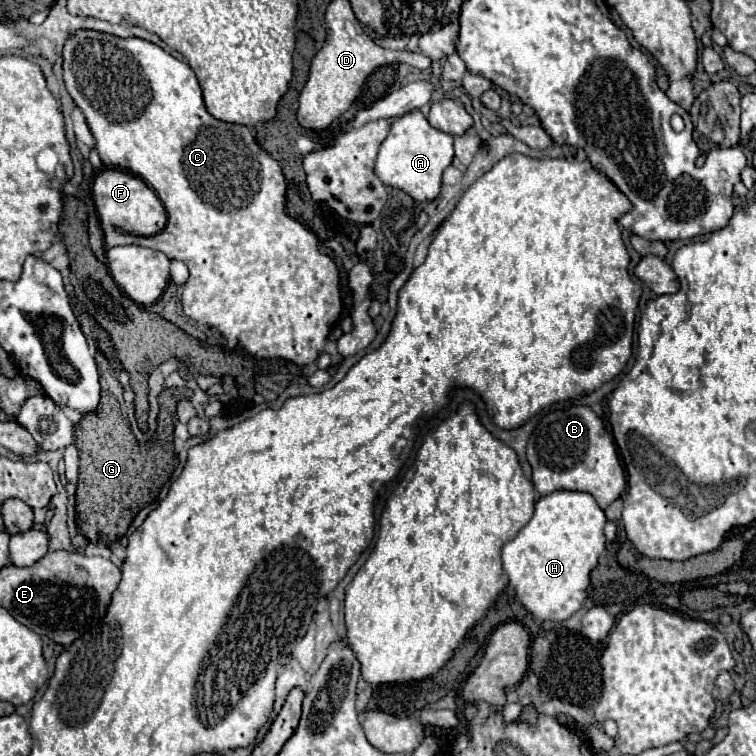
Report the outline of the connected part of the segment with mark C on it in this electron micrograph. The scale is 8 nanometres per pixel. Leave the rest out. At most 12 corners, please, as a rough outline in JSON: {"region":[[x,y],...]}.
{"region":[[78,29],[62,75],[106,167],[156,191],[184,313],[316,361],[340,271],[188,63]]}

